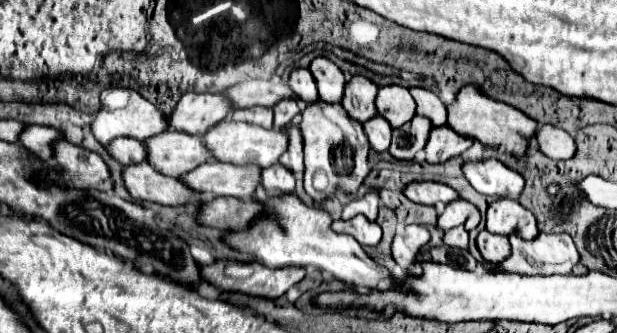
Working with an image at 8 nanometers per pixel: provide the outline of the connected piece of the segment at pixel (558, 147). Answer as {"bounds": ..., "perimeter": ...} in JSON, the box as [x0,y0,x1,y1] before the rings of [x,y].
{"bounds":[536,124,576,160],"perimeter":[[[544,124],[538,128],[536,142],[540,150],[552,160],[568,160],[576,152],[574,138],[566,130],[556,128],[552,124]]]}

